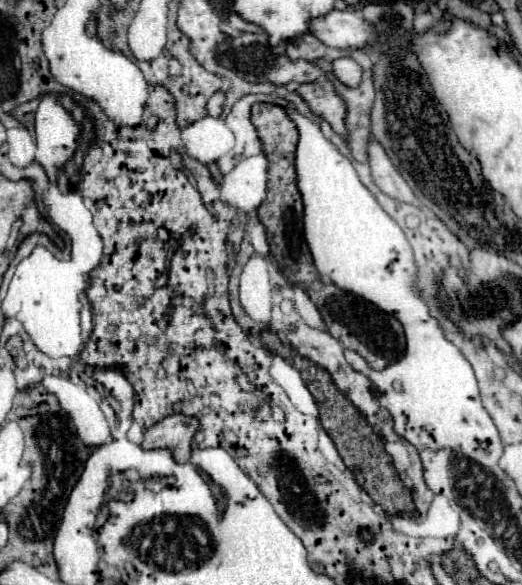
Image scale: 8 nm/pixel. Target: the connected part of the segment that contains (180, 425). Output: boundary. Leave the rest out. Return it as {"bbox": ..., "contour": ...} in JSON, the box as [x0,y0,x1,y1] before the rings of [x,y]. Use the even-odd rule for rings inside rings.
{"bbox":[142,415,200,463],"contour":[[[168,415],[160,423],[152,425],[144,433],[142,449],[170,449],[176,463],[186,463],[190,459],[190,443],[200,423],[186,415]]]}

